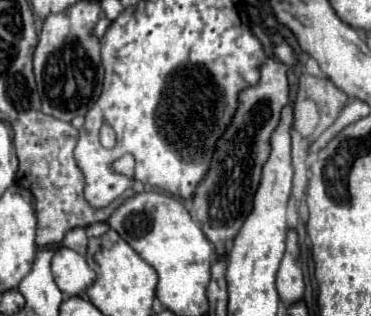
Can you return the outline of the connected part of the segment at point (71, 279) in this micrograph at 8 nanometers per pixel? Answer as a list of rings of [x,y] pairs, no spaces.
[[[61,247],[53,255],[51,271],[57,287],[69,297],[87,291],[95,281],[95,271],[87,265],[85,257],[67,247]]]

